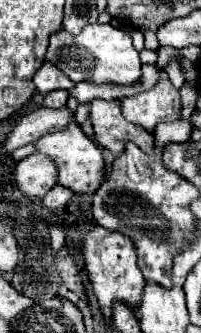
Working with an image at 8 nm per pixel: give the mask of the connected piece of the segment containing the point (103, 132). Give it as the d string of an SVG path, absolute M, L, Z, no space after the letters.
M95 98L89 108L91 124L95 130L95 140L111 150L113 156L119 156L125 148L125 142L135 142L143 152L151 152L153 148L153 134L145 132L145 128L137 124L129 124L121 116L119 100L101 100Z

